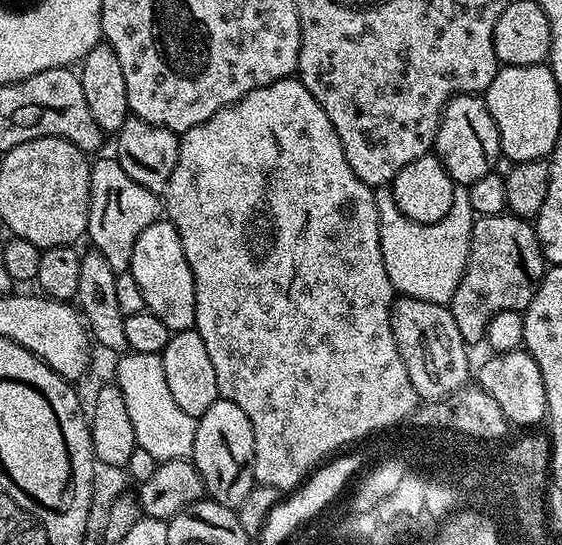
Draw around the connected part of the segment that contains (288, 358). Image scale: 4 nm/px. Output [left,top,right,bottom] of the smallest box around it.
[164,76,418,492]

